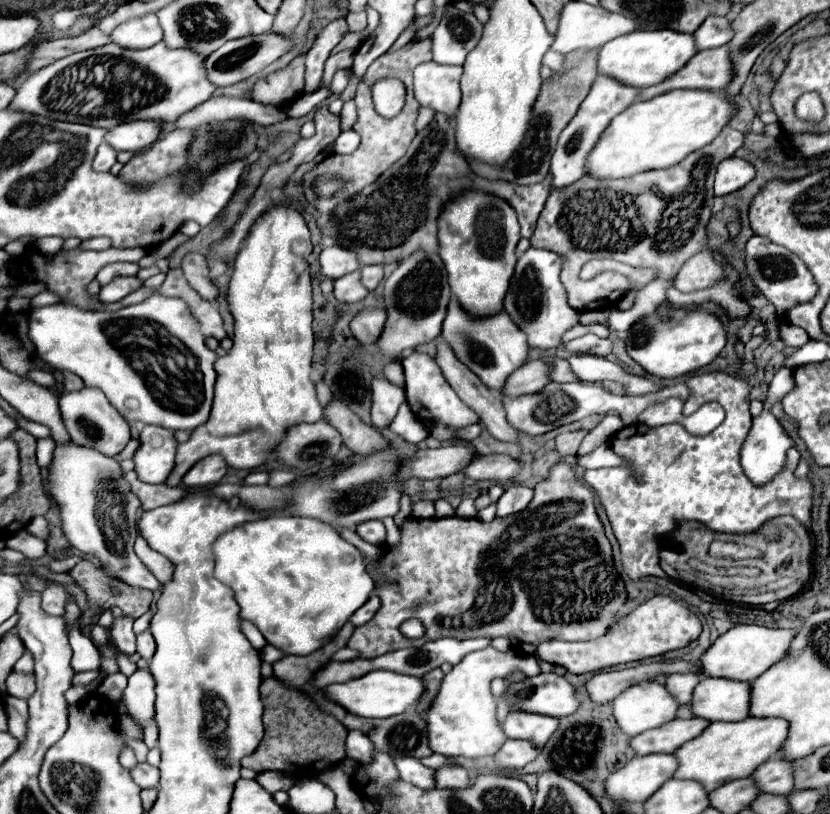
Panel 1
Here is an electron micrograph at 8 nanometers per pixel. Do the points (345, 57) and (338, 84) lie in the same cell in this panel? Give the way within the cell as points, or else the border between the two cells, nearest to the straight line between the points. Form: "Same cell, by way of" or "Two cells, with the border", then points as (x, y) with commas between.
Two cells, with the border (329, 87), (329, 85), (332, 83), (333, 77), (336, 75), (336, 72), (343, 69), (347, 69)

